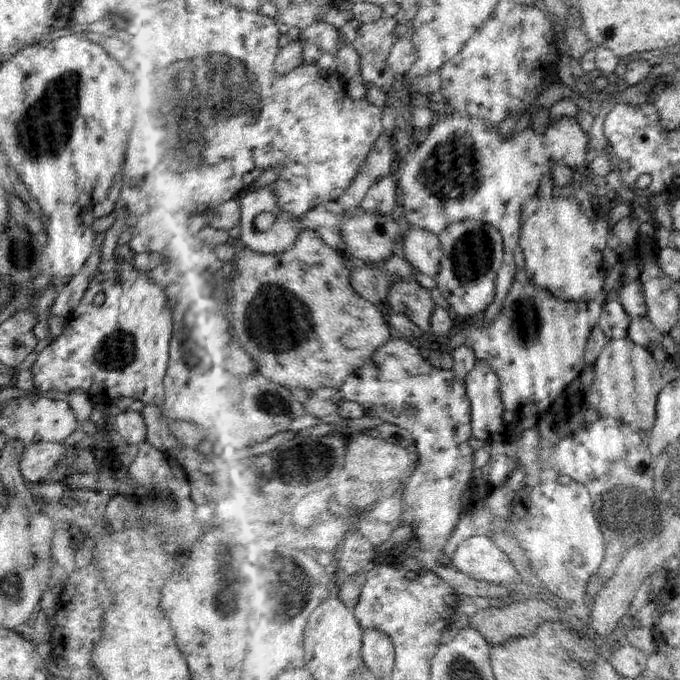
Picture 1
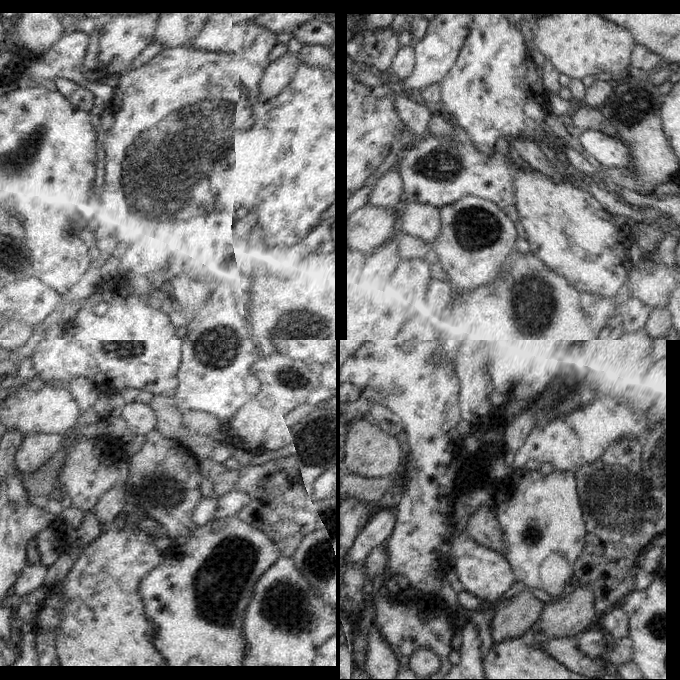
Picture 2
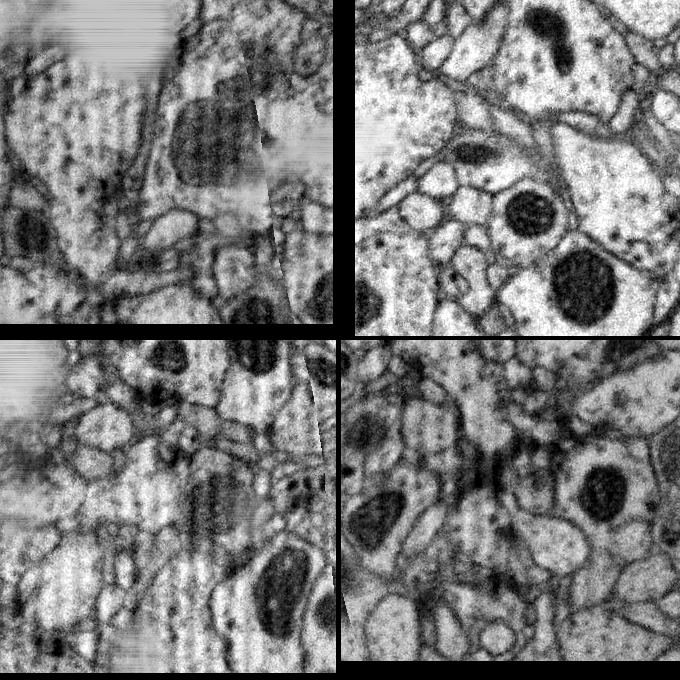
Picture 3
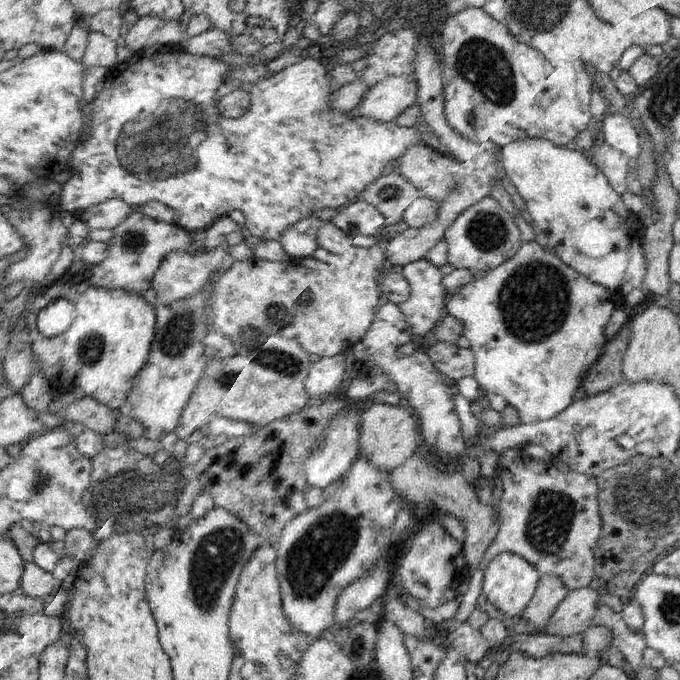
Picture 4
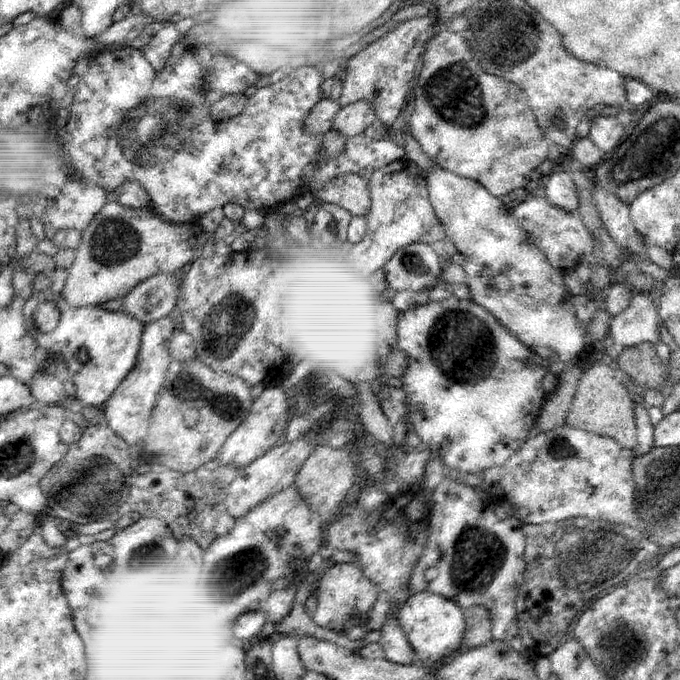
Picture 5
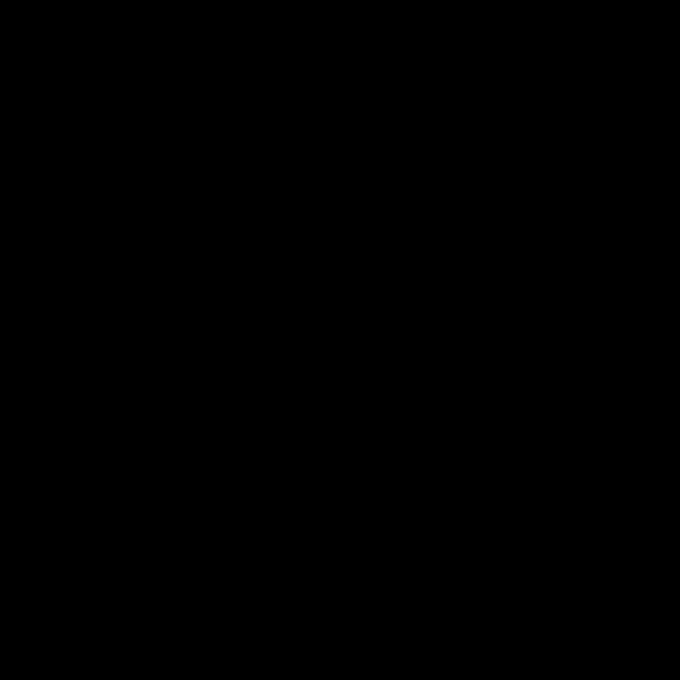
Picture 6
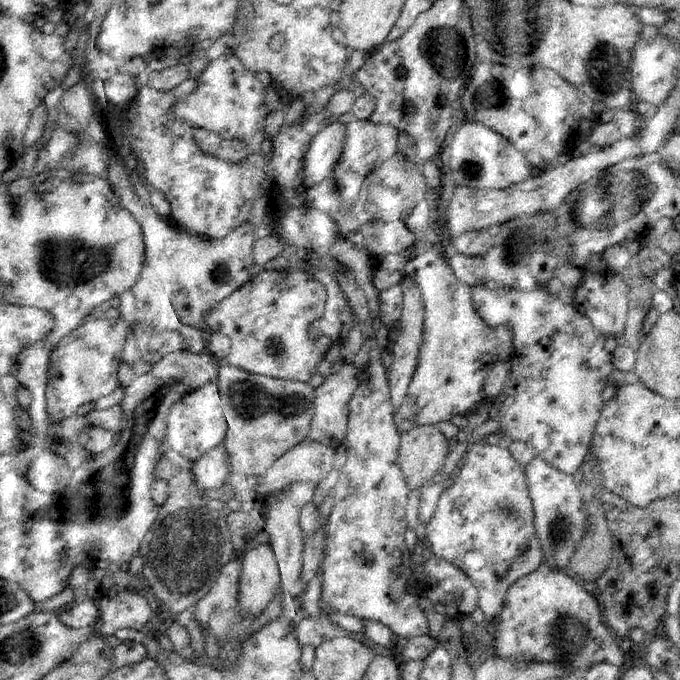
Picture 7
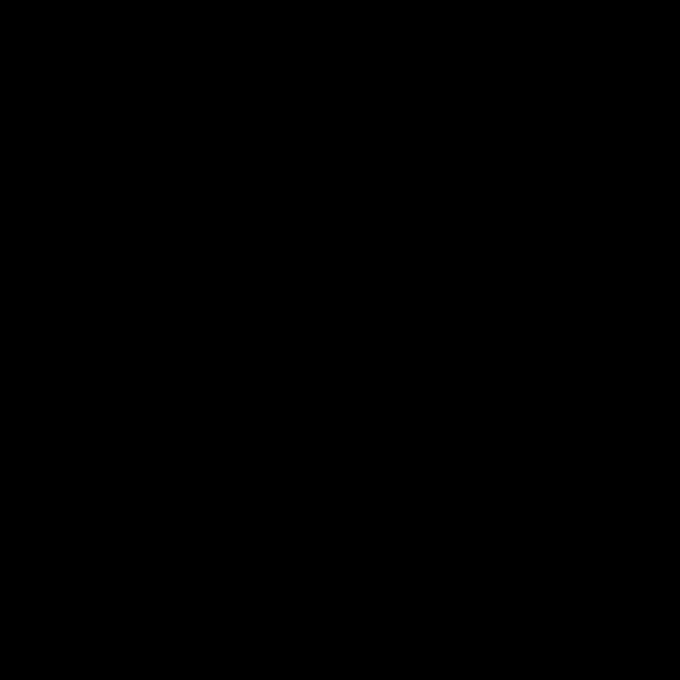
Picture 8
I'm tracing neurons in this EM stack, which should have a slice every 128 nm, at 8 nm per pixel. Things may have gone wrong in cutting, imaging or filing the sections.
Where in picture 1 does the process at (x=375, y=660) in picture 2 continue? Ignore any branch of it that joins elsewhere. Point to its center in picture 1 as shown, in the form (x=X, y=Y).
(x=378, y=649)

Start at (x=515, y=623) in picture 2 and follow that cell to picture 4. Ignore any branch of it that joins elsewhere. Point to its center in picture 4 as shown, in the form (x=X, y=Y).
(x=550, y=594)

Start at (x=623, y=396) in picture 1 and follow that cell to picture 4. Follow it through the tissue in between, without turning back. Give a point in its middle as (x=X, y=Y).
(x=655, y=351)

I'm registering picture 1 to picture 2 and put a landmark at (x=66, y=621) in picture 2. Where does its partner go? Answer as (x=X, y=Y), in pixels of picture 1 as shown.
(x=90, y=627)

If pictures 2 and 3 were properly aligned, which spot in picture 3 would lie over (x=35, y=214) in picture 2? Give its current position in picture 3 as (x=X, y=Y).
(x=64, y=192)

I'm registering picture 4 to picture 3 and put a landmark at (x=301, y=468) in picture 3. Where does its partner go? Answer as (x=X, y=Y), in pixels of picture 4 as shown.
(x=241, y=437)

